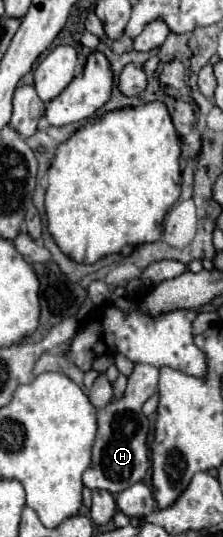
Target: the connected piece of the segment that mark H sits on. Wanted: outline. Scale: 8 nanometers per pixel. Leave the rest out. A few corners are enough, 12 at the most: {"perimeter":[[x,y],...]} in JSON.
{"perimeter":[[135,364],[97,412],[87,488],[119,494],[149,468],[141,406],[159,368]]}

